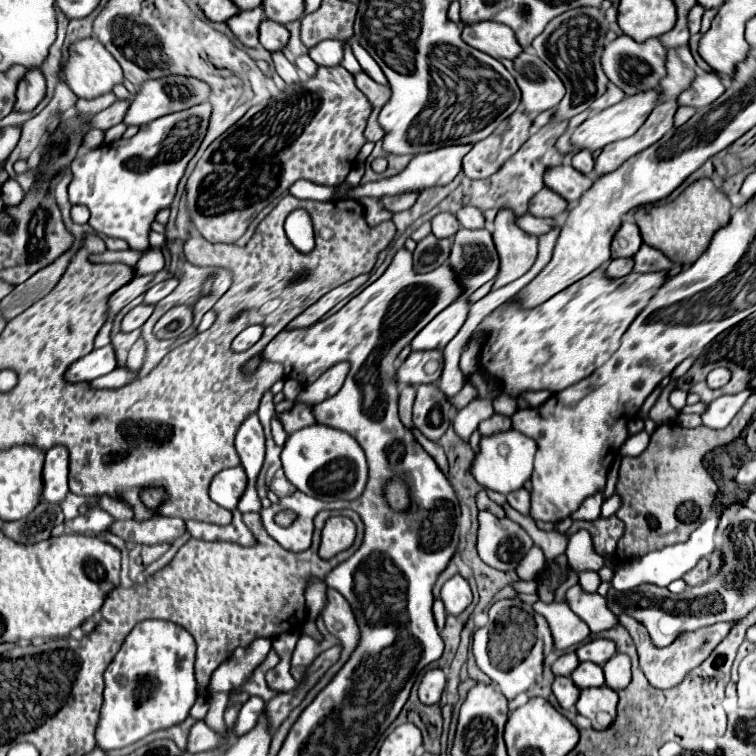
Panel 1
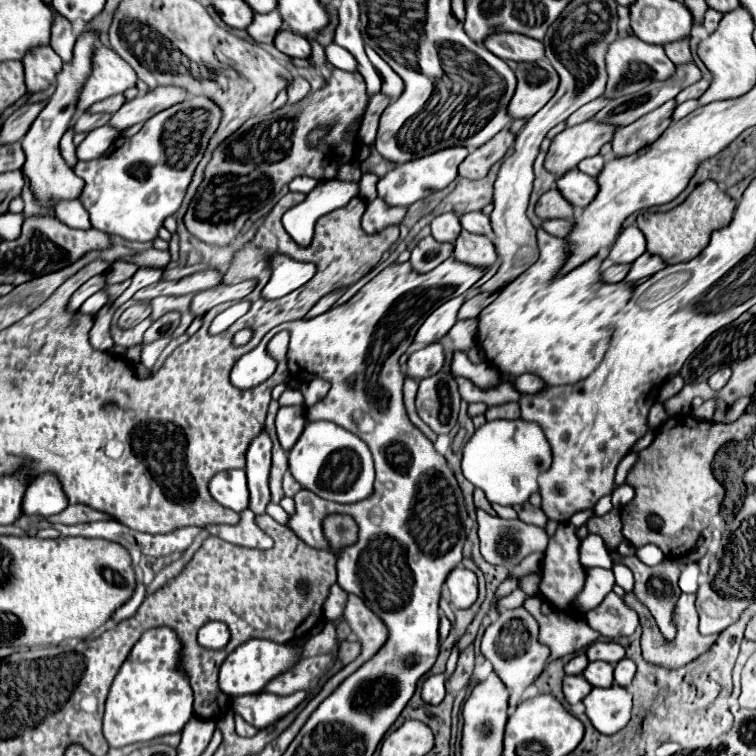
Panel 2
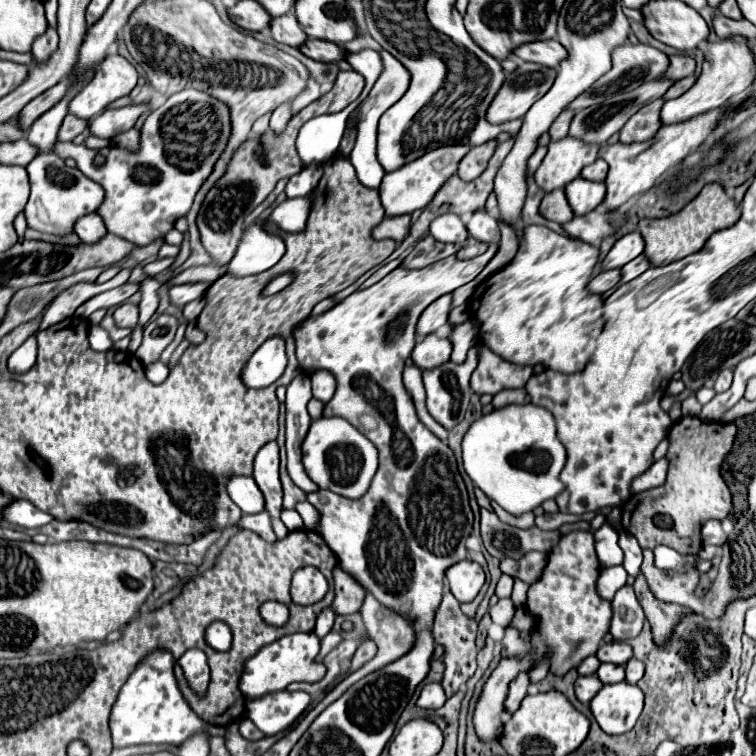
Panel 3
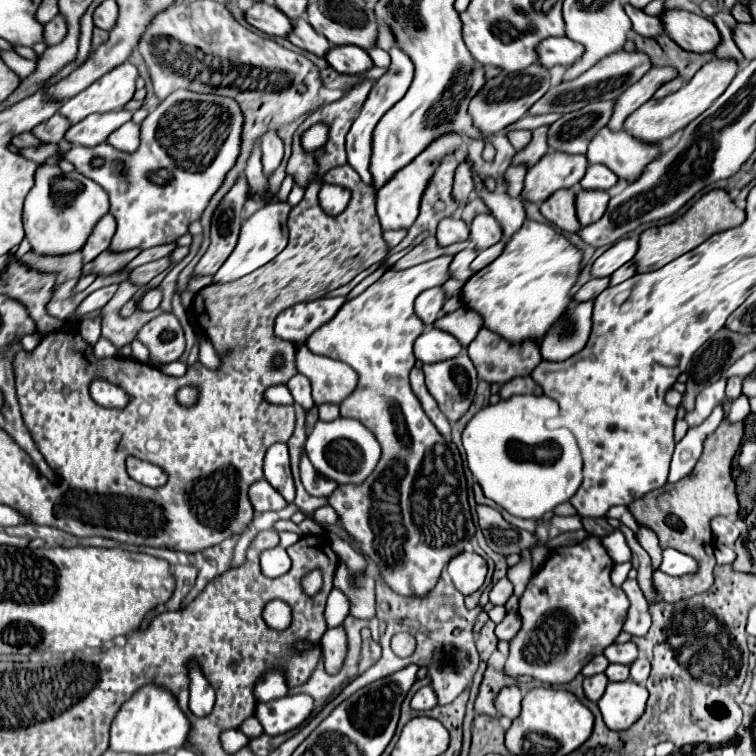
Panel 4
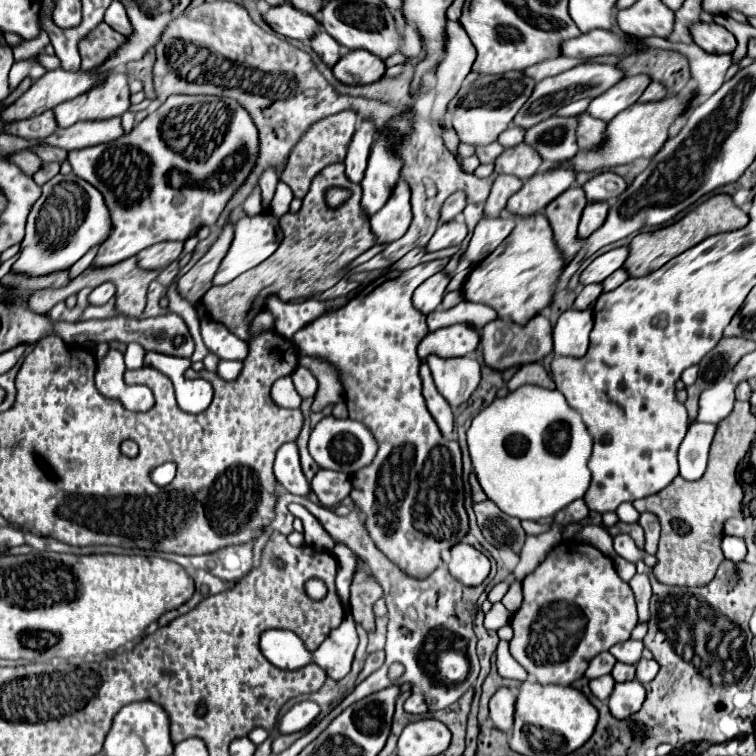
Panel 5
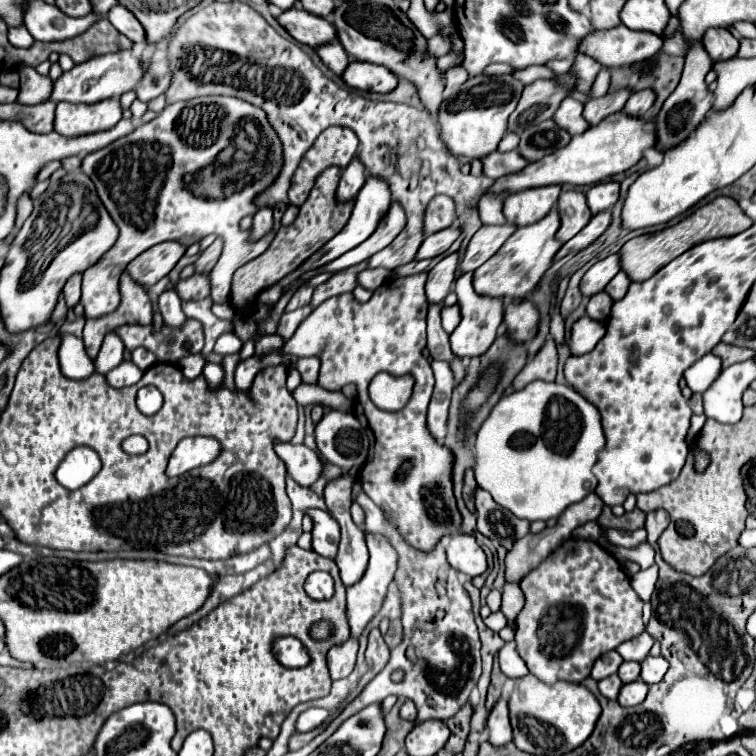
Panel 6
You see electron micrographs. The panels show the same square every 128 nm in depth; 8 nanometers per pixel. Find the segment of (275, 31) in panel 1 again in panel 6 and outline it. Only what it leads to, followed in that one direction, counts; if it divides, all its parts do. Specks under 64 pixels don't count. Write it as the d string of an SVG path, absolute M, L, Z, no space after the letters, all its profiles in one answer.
M350 62L348 68L342 74L342 80L350 88L358 90L368 90L368 92L380 92L386 94L396 88L396 76L388 72L388 68L378 66L378 64L368 64L368 62Z

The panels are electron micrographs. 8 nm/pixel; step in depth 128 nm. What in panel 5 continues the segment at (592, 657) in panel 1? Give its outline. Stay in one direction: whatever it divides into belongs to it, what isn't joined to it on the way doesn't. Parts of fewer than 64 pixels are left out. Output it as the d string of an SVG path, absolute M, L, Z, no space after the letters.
M626 640L626 642L614 644L614 646L610 648L610 654L612 654L618 662L636 664L636 662L642 658L642 648L644 648L644 644L642 644L640 640Z

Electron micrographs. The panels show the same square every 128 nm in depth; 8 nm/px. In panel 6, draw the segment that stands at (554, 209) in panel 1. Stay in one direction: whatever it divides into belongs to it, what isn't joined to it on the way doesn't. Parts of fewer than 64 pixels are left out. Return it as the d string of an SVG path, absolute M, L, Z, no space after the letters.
M562 192L558 198L558 214L560 214L560 228L556 232L556 238L560 242L568 242L588 220L592 218L590 208L586 204L584 192Z

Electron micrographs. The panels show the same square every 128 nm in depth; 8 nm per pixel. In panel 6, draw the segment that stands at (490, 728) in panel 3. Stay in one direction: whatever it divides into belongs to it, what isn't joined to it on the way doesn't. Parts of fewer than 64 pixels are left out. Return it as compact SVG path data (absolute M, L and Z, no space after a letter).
M570 538L562 542L538 568L534 568L522 582L520 588L526 596L526 604L516 616L516 650L526 662L528 670L546 684L558 680L582 682L594 660L604 652L616 650L618 644L636 638L644 632L642 624L642 600L630 586L630 578L624 574L620 562L604 550L598 542Z

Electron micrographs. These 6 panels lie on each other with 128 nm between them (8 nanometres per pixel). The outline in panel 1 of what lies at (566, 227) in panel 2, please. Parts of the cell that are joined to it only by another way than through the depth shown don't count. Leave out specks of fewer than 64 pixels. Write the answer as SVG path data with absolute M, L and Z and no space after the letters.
M528 212L522 214L522 216L516 216L514 224L520 230L524 230L526 234L532 234L532 236L542 236L542 234L550 232L556 226L556 222L552 218L536 218L536 216L528 214Z

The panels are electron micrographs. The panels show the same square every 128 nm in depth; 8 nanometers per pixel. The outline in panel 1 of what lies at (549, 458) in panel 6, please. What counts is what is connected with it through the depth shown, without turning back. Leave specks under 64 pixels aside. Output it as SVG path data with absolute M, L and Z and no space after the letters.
M508 430L508 432L502 432L502 434L490 436L490 438L482 438L480 440L480 454L476 454L474 464L472 464L472 476L484 488L492 488L500 494L514 492L516 488L522 488L526 480L530 480L534 454L536 454L534 440L530 440L522 432Z

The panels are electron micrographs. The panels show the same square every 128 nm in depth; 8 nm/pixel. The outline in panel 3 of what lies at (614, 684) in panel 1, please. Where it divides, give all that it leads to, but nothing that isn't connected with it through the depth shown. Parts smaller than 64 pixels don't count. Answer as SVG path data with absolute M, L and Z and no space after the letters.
M630 658L624 668L626 668L626 678L624 680L628 684L636 684L644 676L644 664L640 660L636 660L636 658Z

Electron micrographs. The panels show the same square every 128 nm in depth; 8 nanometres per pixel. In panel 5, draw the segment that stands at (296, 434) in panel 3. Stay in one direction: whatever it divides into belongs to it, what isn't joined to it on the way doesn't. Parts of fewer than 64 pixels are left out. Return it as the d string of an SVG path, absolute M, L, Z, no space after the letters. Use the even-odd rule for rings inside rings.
M296 368L294 374L292 374L292 382L294 382L294 388L296 392L302 396L302 398L310 398L316 394L316 378L306 370L306 368ZM318 470L310 482L312 490L320 498L320 502L326 508L336 506L342 498L350 492L350 478L344 476L344 472L332 472L332 470Z

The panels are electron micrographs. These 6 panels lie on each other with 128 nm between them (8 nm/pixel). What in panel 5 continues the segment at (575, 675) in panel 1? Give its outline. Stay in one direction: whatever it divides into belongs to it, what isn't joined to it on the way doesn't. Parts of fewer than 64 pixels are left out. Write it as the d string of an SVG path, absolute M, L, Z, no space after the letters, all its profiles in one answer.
M616 662L614 670L612 670L610 674L612 674L612 678L614 678L616 682L628 682L628 680L634 680L634 676L636 676L636 668L630 666L630 664Z

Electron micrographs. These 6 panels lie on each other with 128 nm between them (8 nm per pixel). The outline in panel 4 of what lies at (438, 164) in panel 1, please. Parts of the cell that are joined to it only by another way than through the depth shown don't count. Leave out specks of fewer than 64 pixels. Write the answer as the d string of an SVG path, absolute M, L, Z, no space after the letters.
M442 136L440 140L434 140L420 156L416 156L416 160L412 160L412 164L404 166L398 174L394 174L380 190L378 190L378 216L380 216L380 224L384 230L398 230L398 228L410 228L418 216L420 210L420 200L422 194L432 178L432 174L436 172L436 166L440 164L440 160L446 154L454 154L460 148L464 148L464 138L462 136Z

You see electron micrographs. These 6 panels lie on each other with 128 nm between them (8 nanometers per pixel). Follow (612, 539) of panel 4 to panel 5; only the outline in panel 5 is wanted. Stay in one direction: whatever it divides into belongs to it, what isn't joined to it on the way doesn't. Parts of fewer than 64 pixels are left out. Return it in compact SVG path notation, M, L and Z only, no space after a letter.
M618 534L614 536L614 550L620 558L628 560L628 562L638 562L642 560L650 568L654 568L657 563L657 559L654 555L646 554L644 550L638 550L634 540L628 536L628 534Z

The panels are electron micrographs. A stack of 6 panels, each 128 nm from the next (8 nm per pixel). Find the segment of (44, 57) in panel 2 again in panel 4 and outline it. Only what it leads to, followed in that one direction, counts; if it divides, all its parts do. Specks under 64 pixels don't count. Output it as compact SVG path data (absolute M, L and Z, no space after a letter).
M60 14L56 18L52 18L46 26L44 26L44 44L46 46L56 46L60 44L60 40L64 40L64 20L60 20Z

